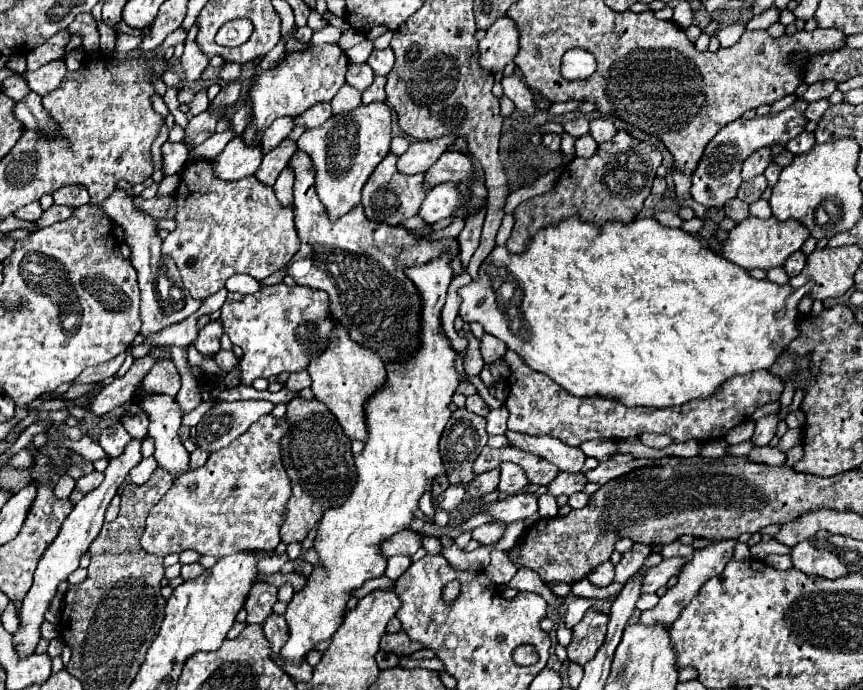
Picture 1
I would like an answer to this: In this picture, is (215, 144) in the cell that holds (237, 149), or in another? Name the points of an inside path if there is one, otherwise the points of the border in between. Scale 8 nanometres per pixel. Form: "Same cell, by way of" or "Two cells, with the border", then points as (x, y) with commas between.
Two cells, with the border (214, 160), (225, 150), (225, 147), (229, 144), (229, 141), (231, 141), (231, 139), (234, 139), (235, 137)

